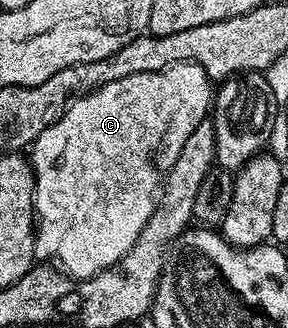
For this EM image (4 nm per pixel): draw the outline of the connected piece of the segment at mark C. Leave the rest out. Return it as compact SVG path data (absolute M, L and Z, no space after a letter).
M182 61L173 63L161 71L145 71L141 75L125 75L125 79L117 79L114 83L105 83L105 87L93 90L89 95L79 97L67 106L64 113L57 118L29 149L31 171L35 175L35 255L40 262L50 263L58 267L68 277L86 279L96 277L110 265L116 265L124 255L137 243L137 235L145 227L145 223L153 215L157 204L157 194L164 184L167 172L177 163L177 155L181 155L181 147L185 147L185 139L197 123L208 120L213 109L213 82L205 75L205 71L197 63Z

